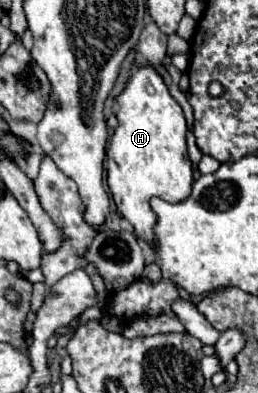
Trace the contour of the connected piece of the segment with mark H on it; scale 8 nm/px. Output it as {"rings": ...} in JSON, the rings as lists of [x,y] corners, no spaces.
{"rings":[[[139,67],[117,97],[117,103],[119,125],[107,147],[107,185],[117,211],[133,225],[135,235],[155,247],[153,227],[157,215],[153,215],[149,205],[151,197],[181,203],[191,195],[193,167],[187,155],[183,109],[169,95],[167,85],[153,67]]]}

